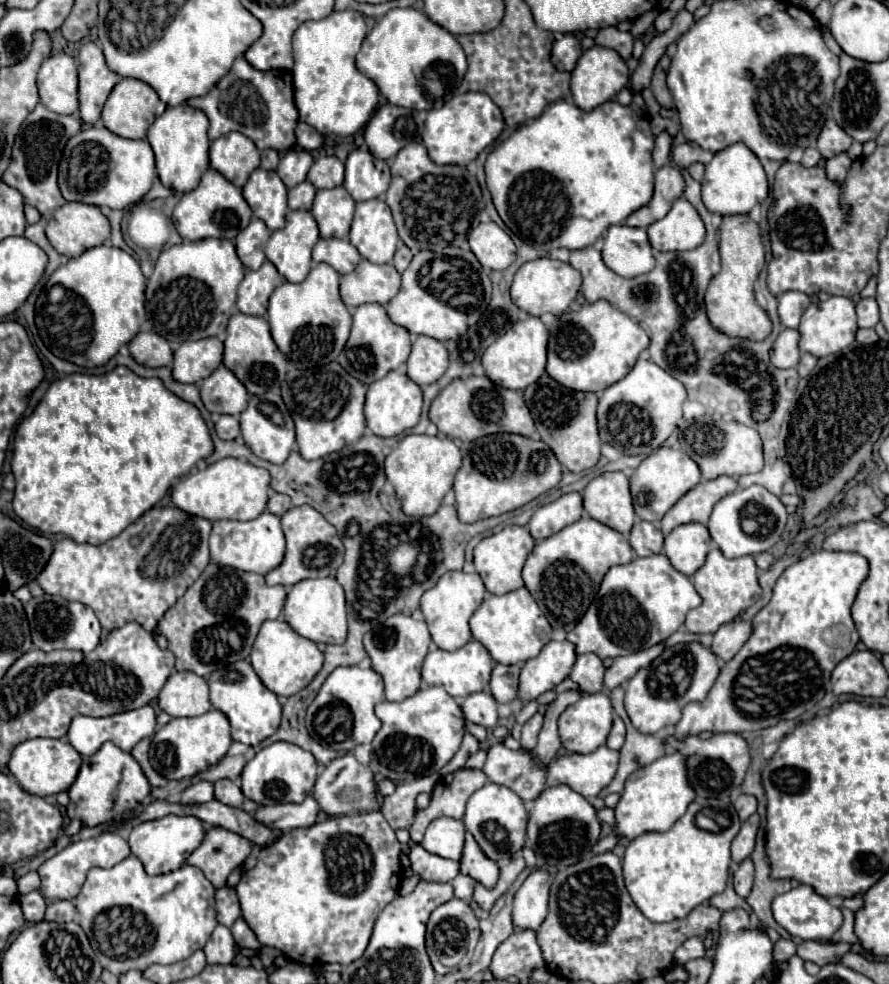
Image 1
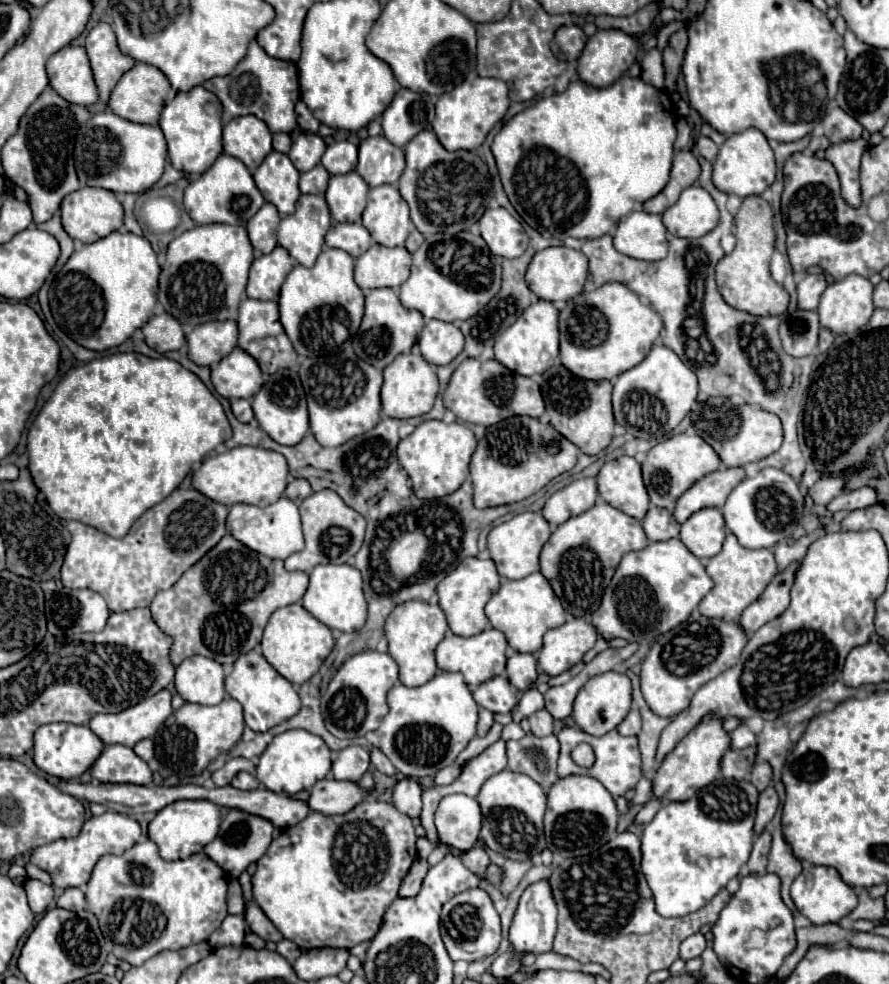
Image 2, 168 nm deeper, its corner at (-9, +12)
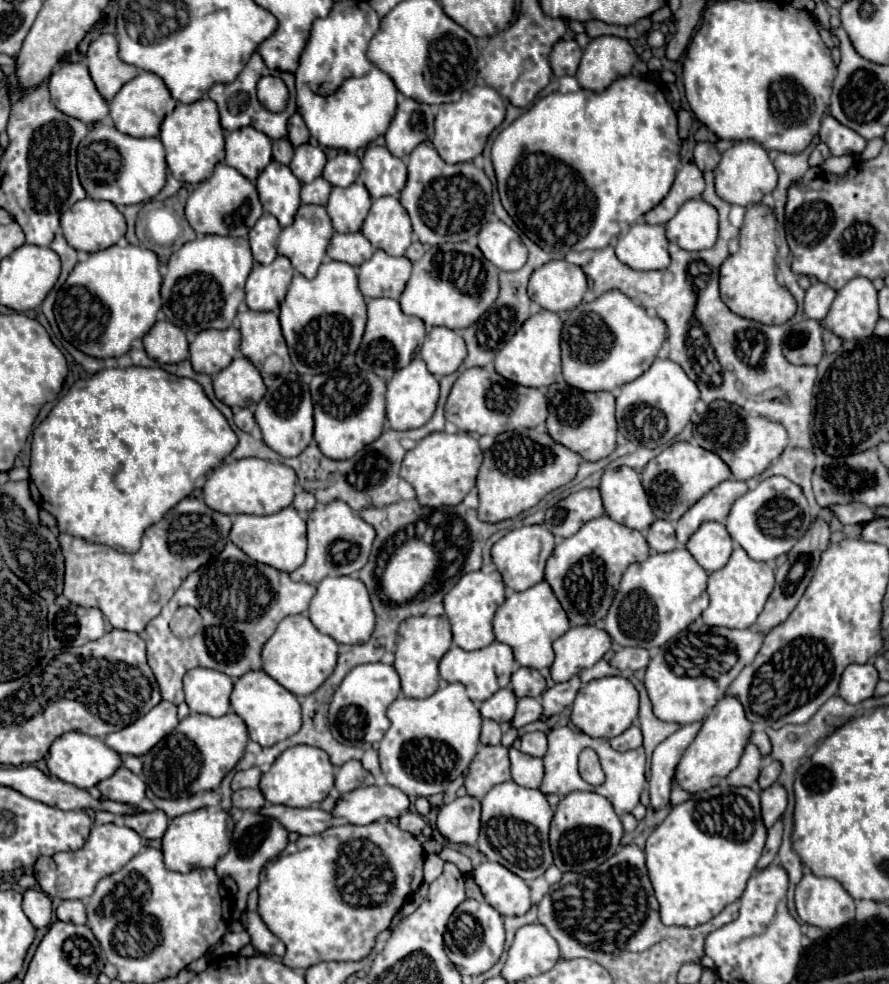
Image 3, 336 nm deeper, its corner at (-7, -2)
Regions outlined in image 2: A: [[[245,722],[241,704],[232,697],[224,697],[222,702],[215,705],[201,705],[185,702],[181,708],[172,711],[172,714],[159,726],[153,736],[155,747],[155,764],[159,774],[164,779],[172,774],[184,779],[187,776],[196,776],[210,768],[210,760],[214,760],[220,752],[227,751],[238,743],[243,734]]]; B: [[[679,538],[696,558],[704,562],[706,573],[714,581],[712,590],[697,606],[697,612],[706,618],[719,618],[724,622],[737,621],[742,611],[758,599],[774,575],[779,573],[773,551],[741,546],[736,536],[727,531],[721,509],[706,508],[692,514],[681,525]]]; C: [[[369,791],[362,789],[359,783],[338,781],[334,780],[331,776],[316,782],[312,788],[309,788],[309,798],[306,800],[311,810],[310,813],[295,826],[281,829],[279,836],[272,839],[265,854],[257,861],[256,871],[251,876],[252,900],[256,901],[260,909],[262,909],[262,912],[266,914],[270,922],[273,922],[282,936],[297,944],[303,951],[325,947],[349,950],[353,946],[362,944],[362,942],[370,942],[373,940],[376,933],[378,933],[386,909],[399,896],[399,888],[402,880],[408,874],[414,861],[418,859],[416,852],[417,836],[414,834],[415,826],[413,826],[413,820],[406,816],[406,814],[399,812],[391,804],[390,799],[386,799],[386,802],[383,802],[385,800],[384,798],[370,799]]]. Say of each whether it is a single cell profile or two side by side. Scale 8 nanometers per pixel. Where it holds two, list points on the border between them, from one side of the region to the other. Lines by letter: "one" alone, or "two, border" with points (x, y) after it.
A: one
B: two, border (728, 532), (723, 539), (720, 550), (705, 562)
C: two, border (368, 798), (359, 801), (344, 813), (326, 815), (318, 811), (311, 811)

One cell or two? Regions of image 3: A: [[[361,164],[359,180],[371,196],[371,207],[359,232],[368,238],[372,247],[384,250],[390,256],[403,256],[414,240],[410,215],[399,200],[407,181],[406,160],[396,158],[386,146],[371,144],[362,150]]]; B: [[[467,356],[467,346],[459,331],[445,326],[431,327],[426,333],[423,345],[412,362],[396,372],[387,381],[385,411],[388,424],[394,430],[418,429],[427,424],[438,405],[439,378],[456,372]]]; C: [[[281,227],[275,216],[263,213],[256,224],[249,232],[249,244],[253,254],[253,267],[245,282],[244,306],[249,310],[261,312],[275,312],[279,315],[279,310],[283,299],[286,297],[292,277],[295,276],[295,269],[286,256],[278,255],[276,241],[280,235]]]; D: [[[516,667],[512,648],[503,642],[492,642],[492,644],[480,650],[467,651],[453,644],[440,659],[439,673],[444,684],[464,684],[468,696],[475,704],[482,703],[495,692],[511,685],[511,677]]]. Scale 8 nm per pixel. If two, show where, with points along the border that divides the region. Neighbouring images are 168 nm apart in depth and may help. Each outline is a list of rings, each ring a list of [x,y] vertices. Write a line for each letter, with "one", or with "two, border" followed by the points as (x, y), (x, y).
A: two, border (398, 198), (393, 195), (384, 195), (371, 201)
B: two, border (417, 355), (421, 358), (427, 369), (438, 378)
C: two, border (279, 255), (267, 264), (254, 262)
D: one

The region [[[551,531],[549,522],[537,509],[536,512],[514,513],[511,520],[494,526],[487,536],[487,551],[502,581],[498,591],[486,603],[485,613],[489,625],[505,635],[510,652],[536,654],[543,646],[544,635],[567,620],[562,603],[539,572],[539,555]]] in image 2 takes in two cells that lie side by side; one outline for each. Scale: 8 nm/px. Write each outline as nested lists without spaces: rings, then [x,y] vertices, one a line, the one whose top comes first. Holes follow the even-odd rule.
[[[538,509],[536,512],[524,514],[516,512],[511,520],[494,526],[487,536],[487,551],[496,565],[499,576],[507,580],[520,580],[540,571],[539,555],[550,538],[551,531],[552,527]]]
[[[539,571],[520,580],[502,579],[498,591],[486,603],[485,613],[489,625],[505,635],[510,652],[521,653],[536,654],[543,646],[544,635],[567,620],[562,603]]]

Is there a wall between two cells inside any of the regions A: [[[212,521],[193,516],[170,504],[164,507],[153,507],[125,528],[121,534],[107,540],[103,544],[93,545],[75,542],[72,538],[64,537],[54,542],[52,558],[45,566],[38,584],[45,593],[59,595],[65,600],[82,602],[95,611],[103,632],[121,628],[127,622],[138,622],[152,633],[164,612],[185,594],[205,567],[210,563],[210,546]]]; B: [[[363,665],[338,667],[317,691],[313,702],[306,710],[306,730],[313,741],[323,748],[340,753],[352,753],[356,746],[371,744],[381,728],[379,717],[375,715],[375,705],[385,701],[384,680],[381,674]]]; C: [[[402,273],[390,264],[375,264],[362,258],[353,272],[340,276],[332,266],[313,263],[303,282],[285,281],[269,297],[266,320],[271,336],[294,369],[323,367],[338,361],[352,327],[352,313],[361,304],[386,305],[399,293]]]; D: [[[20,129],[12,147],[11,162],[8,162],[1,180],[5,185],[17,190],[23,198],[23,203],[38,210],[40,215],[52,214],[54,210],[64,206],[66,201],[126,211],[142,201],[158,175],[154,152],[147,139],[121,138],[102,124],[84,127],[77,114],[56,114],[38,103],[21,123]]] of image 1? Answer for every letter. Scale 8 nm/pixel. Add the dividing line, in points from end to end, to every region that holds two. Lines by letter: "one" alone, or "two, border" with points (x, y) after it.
A: one
B: one
C: two, border (340, 276), (339, 295), (350, 310)
D: two, border (83, 128), (65, 143), (58, 161), (57, 182), (60, 193), (65, 201)

